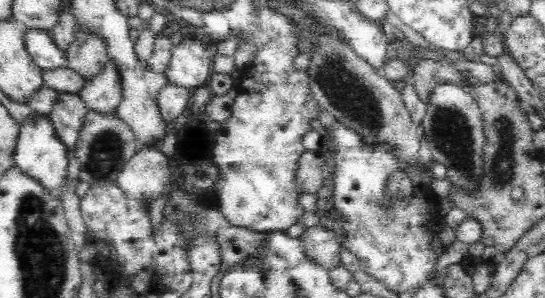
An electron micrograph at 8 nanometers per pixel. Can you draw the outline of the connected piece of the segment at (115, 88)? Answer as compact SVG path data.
M110 58L96 75L86 79L85 86L79 94L87 103L87 107L115 113L123 98L122 67L119 67L115 59Z

